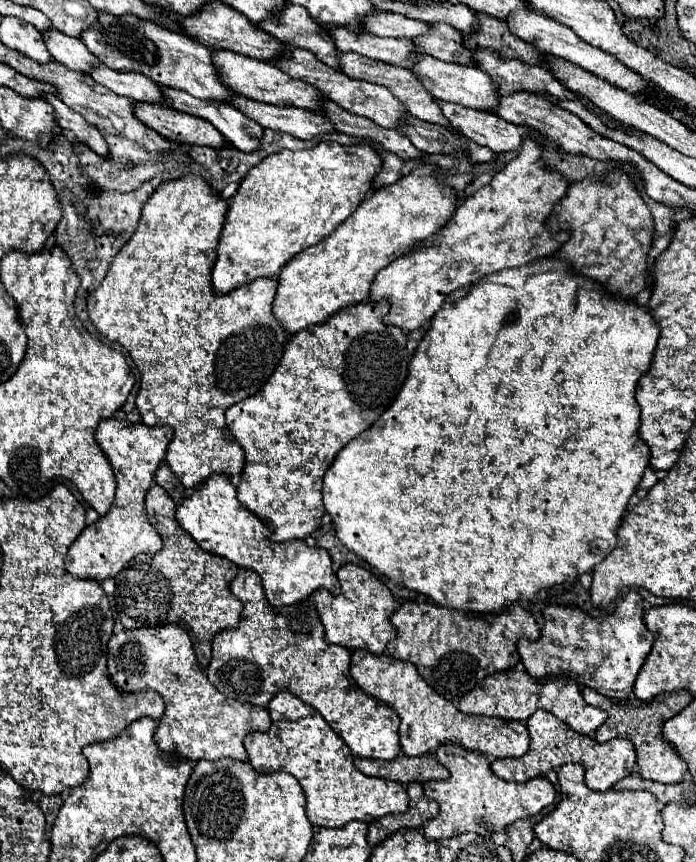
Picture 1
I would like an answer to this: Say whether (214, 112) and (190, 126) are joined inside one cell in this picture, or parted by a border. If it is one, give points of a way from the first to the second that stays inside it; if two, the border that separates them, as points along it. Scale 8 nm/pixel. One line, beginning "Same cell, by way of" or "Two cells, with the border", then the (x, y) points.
Two cells, with the border (172, 107), (177, 111), (206, 119), (223, 135), (230, 143), (230, 146)

